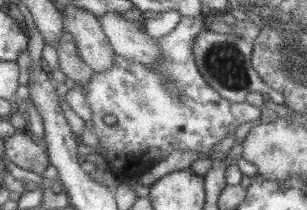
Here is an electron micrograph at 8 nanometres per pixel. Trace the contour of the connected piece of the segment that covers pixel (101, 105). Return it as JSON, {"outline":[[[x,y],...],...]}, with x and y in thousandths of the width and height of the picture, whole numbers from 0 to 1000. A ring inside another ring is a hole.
{"outline":[[[593,76],[583,110],[541,167],[505,186],[521,271],[508,319],[469,319],[459,300],[420,295],[384,262],[349,343],[303,348],[290,395],[267,410],[267,443],[296,519],[296,624],[319,652],[316,724],[336,738],[352,776],[352,810],[368,819],[388,867],[410,843],[466,824],[534,752],[564,710],[642,719],[645,748],[687,733],[691,690],[704,686],[739,633],[762,633],[785,586],[818,581],[847,552],[847,514],[792,481],[752,490],[681,414],[635,324],[625,267],[625,205],[651,148],[674,138],[674,86],[648,76]],[[342,548],[368,548],[381,576],[349,595],[336,581]]]}

